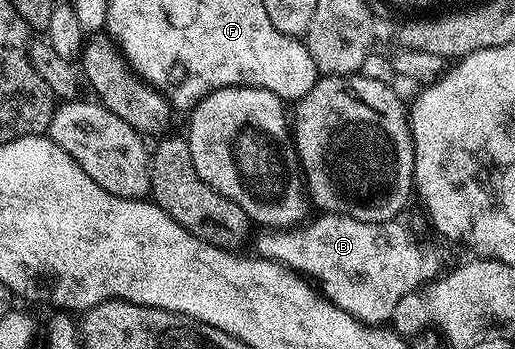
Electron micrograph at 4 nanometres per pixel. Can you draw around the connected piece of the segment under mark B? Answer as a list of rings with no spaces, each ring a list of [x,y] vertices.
[[[340,213],[316,216],[320,217],[314,218],[308,226],[297,224],[295,227],[272,227],[267,231],[260,231],[256,237],[255,252],[265,261],[275,261],[284,269],[311,279],[327,300],[365,325],[380,327],[391,322],[398,299],[421,288],[422,282],[433,276],[432,269],[438,268],[444,261],[438,250],[423,249],[416,242],[415,235],[406,226],[400,225],[399,220],[366,223],[343,217]]]

